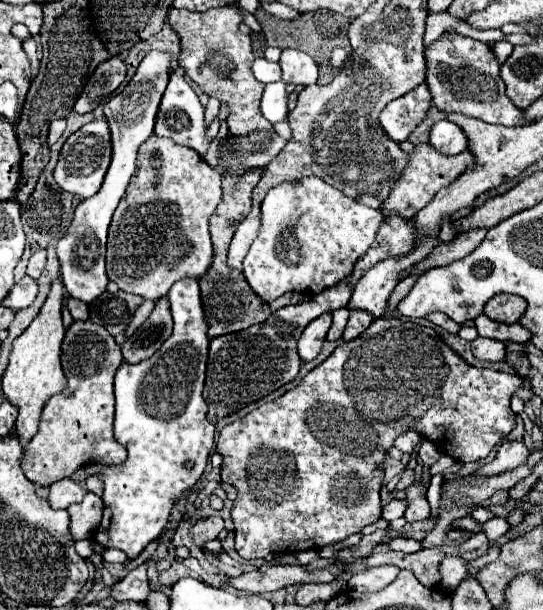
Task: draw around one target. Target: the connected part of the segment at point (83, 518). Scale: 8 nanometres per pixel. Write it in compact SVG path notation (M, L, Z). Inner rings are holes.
M88 491L82 503L74 503L66 509L70 513L70 533L74 539L88 539L94 535L102 519L102 499Z

